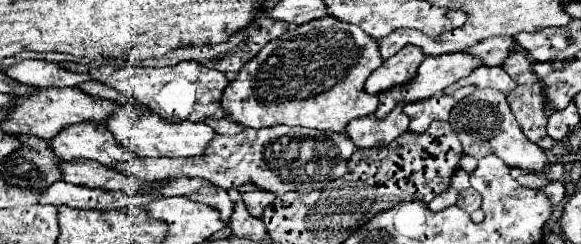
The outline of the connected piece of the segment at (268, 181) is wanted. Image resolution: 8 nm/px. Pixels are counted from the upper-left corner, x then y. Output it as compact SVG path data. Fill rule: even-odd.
M275 126L275 128L245 128L237 136L215 136L207 144L203 156L195 158L131 158L127 162L119 162L111 166L125 176L141 178L147 182L167 180L175 176L187 178L205 178L211 184L229 190L239 188L247 182L253 182L261 190L273 194L285 192L311 192L321 188L323 184L343 176L347 172L347 160L355 152L355 144L347 140L343 134L333 132L315 132L311 128L299 126Z

